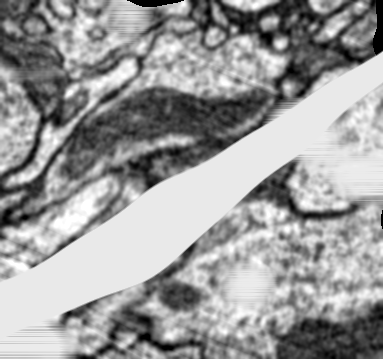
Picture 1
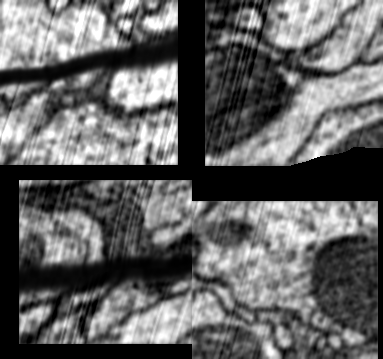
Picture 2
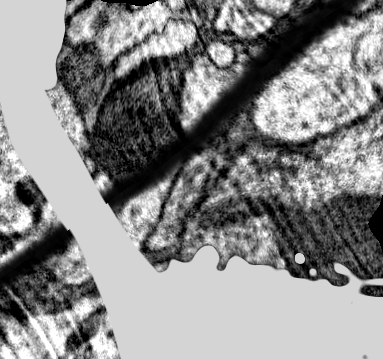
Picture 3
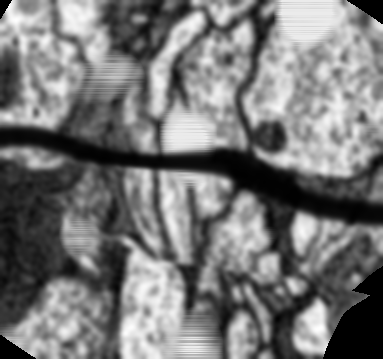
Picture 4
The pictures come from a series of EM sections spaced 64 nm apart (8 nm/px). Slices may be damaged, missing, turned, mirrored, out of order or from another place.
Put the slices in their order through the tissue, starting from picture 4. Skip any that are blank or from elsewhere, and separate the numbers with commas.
4, 3, 2, 1

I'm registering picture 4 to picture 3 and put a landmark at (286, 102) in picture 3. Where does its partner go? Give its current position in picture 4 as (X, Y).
(161, 281)

